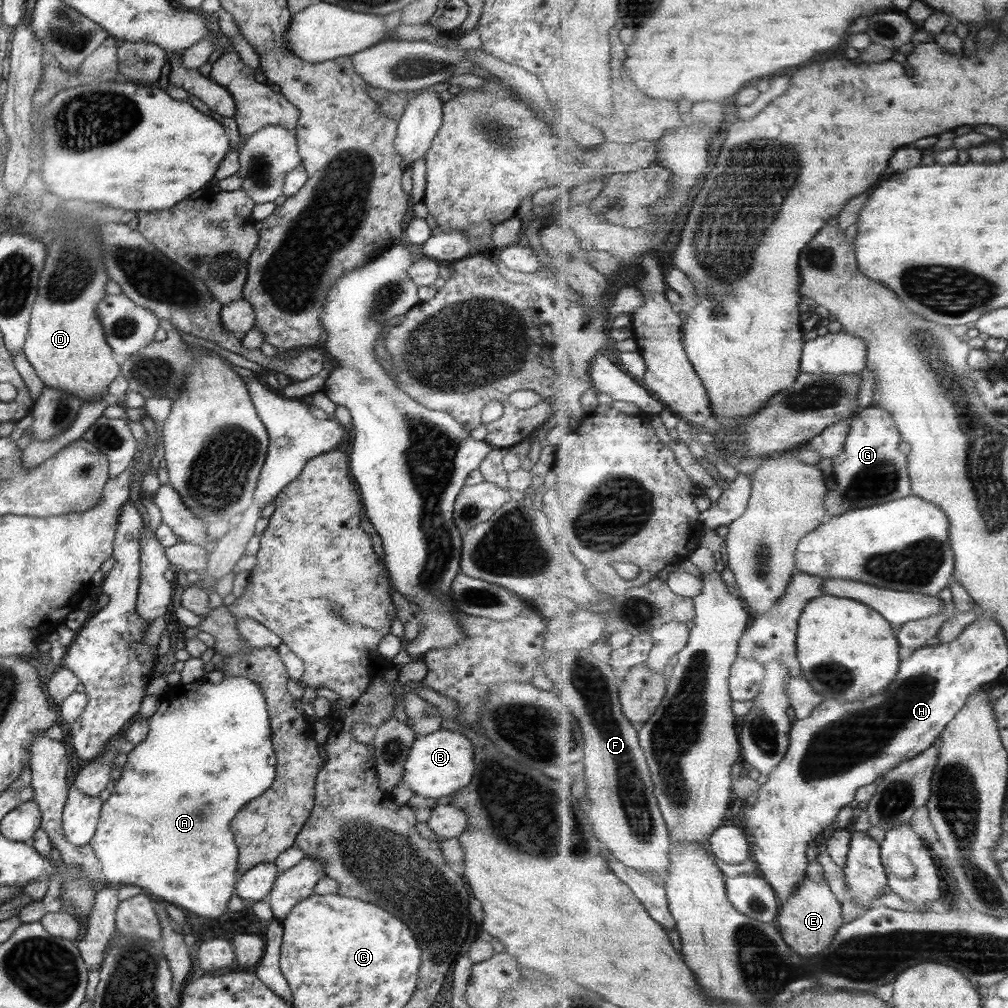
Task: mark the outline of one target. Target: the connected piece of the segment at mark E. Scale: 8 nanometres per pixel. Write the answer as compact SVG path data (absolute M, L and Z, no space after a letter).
M806 877L797 887L795 895L780 904L776 925L789 947L805 958L813 958L825 951L844 926L842 903L835 898L826 881L815 882Z

